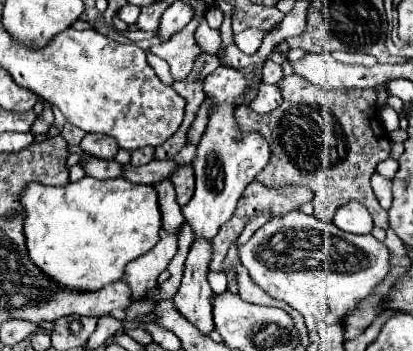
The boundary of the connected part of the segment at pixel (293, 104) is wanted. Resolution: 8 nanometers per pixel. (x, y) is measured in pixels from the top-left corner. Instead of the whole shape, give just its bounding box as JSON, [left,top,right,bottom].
[237,74,389,230]

